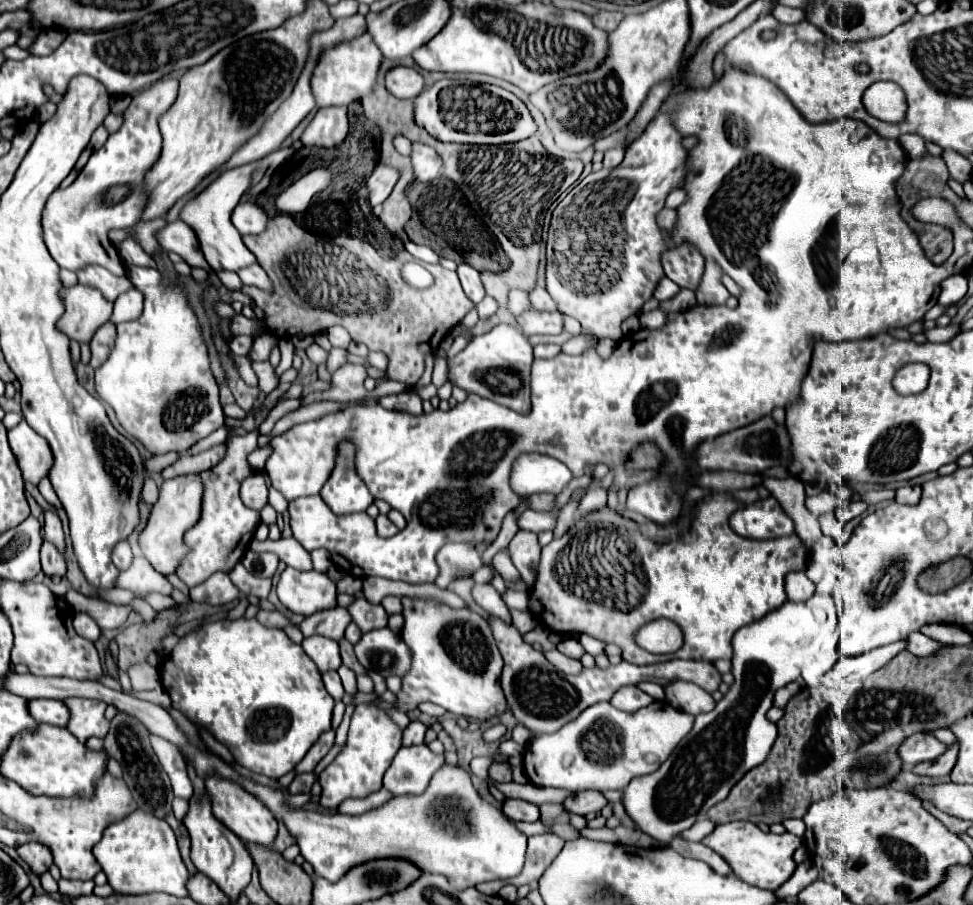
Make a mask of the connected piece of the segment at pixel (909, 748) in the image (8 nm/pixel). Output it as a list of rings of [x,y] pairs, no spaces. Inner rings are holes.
[[[913,734],[909,736],[901,746],[901,758],[905,766],[915,766],[919,762],[937,760],[941,754],[945,754],[949,746],[939,742],[931,734]]]

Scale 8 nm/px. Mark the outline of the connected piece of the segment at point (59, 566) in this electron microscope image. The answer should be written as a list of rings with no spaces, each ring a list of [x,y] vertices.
[[[43,540],[43,546],[41,546],[41,566],[47,576],[63,576],[65,574],[65,560],[59,554],[59,550],[55,548],[55,544],[49,540]]]

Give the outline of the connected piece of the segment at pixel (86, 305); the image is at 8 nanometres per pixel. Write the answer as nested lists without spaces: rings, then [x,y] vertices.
[[[75,284],[61,290],[65,314],[57,322],[69,338],[77,342],[89,342],[93,330],[111,318],[113,302],[109,302],[97,288]]]

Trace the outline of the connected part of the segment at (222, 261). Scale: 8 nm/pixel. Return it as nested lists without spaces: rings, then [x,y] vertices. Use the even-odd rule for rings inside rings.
[[[263,158],[263,160],[257,160],[253,164],[245,164],[241,168],[233,168],[233,170],[223,172],[217,180],[213,180],[197,198],[193,198],[181,210],[181,220],[189,222],[189,226],[193,226],[193,230],[197,230],[197,236],[201,238],[201,252],[205,254],[207,264],[215,272],[221,272],[221,270],[239,272],[241,268],[247,268],[249,264],[257,264],[255,254],[247,250],[247,246],[241,240],[241,234],[231,224],[231,212],[237,206],[241,194],[247,190],[249,180],[251,180],[251,172],[255,168],[263,168],[267,164],[269,164],[267,158]]]

